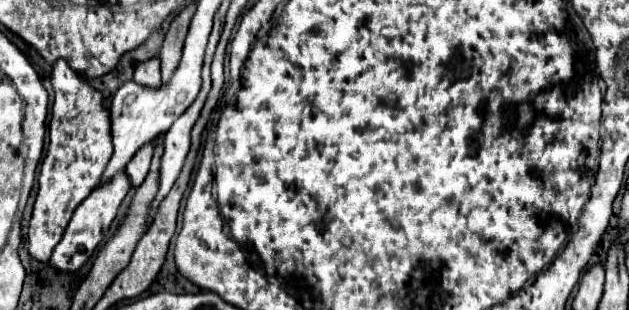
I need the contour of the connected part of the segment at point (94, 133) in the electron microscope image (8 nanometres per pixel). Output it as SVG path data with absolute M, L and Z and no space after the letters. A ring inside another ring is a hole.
M56 60L52 66L50 82L54 86L54 106L50 120L50 144L48 154L42 160L40 176L38 176L38 194L32 210L32 220L28 226L28 252L32 258L40 262L48 262L56 244L62 240L62 234L76 210L76 206L96 188L96 180L100 180L100 172L104 172L104 164L108 164L108 156L112 156L112 138L108 136L108 108L104 106L104 96L96 90L86 76L72 72L66 60Z

